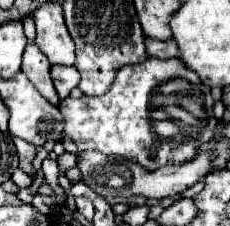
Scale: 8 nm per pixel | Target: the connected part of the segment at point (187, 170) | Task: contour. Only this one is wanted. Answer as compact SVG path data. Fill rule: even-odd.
M85 151L79 167L81 167L83 183L93 187L103 197L125 197L127 199L131 195L145 195L147 199L163 199L175 193L183 193L185 189L201 181L205 175L209 175L211 173L211 153L213 151L205 151L205 153L199 153L189 163L167 165L167 167L159 167L153 173L149 173L125 157L103 155L99 151Z

